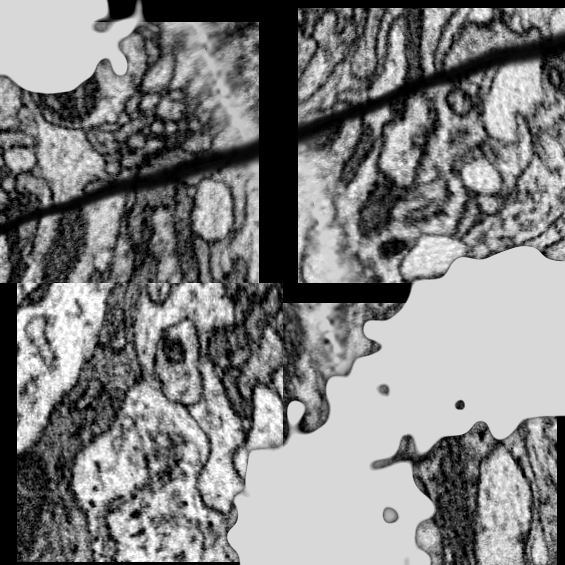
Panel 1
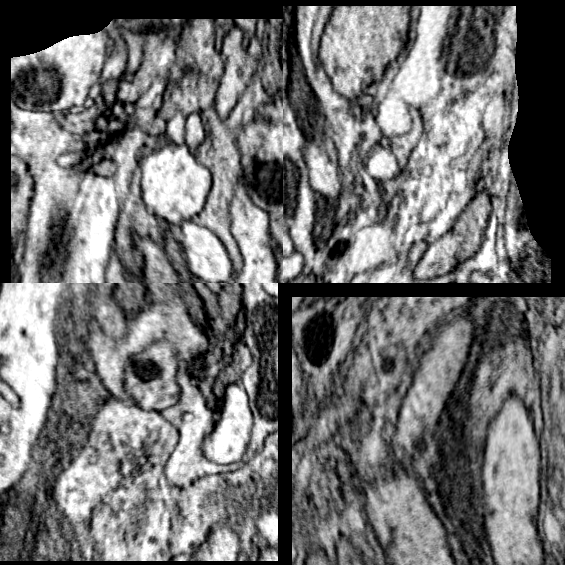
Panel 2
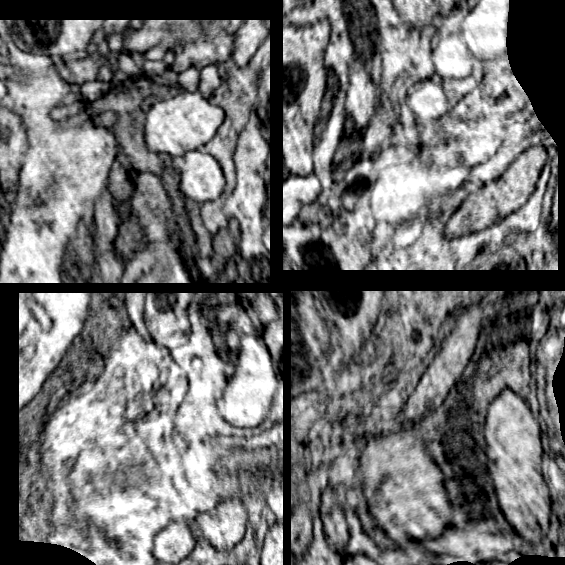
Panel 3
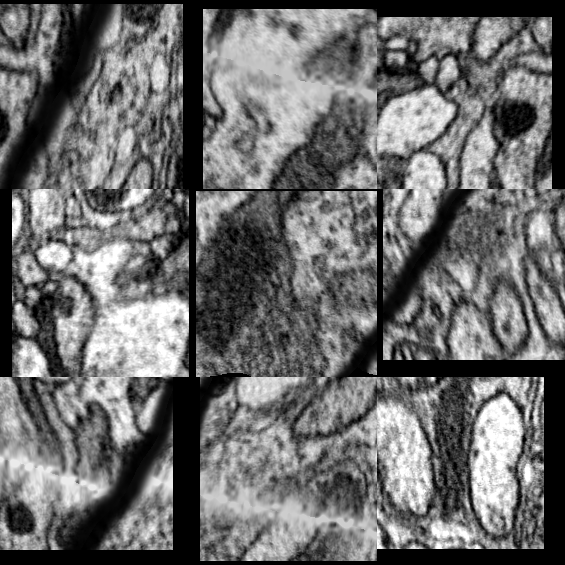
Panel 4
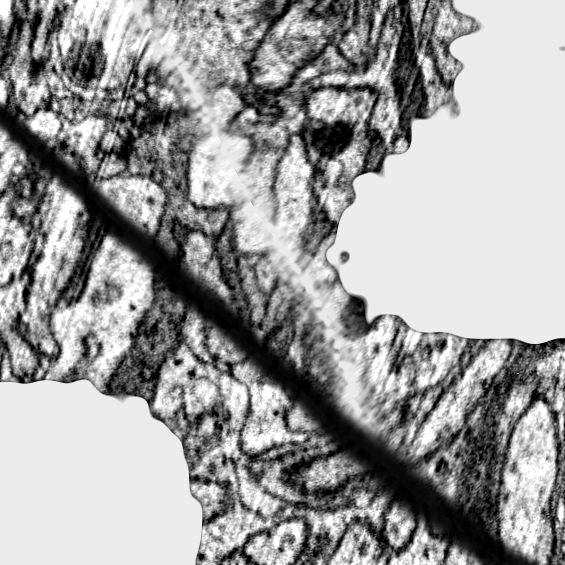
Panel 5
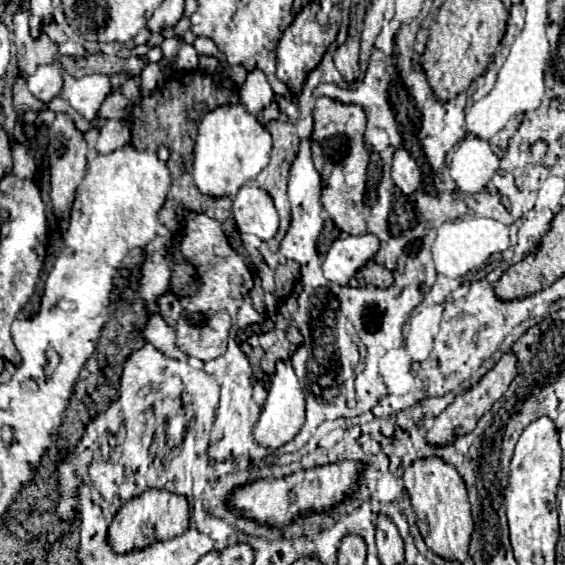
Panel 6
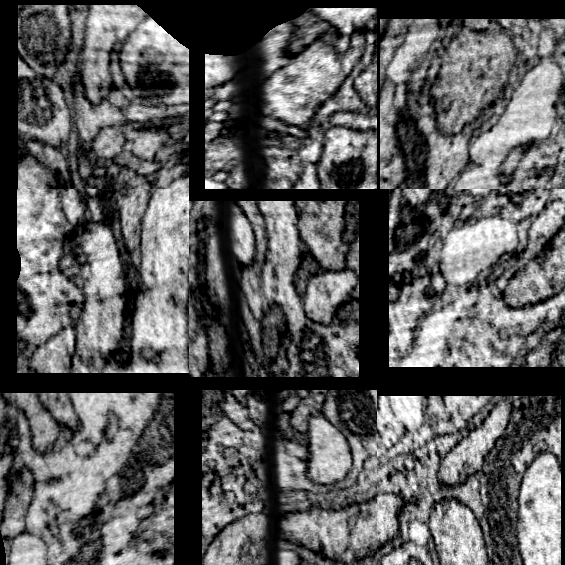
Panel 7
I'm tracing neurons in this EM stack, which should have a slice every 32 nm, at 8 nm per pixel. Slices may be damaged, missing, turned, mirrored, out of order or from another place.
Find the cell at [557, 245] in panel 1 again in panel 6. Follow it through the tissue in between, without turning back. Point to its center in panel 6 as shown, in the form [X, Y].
[554, 257]

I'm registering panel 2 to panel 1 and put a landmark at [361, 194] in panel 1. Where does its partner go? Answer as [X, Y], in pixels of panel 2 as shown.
[308, 216]

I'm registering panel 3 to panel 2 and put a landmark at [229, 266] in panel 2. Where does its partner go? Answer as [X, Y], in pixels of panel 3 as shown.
[220, 187]

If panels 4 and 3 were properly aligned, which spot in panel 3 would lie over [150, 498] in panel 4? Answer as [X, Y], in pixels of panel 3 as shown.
[354, 356]

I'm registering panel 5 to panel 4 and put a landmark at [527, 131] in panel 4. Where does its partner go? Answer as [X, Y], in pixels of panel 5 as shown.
[344, 150]

